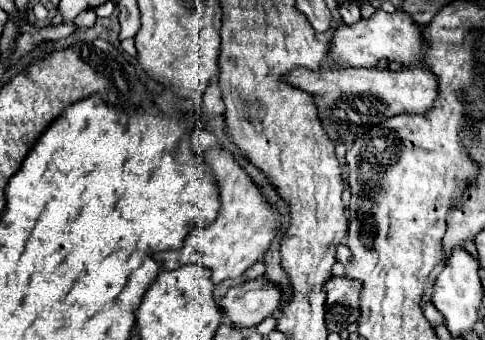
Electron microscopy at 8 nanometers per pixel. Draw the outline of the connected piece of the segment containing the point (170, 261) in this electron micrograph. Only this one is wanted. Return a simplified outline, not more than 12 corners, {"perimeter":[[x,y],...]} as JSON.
{"perimeter":[[229,152],[203,154],[219,214],[183,248],[165,270],[197,264],[213,284],[263,258],[279,214]]}

